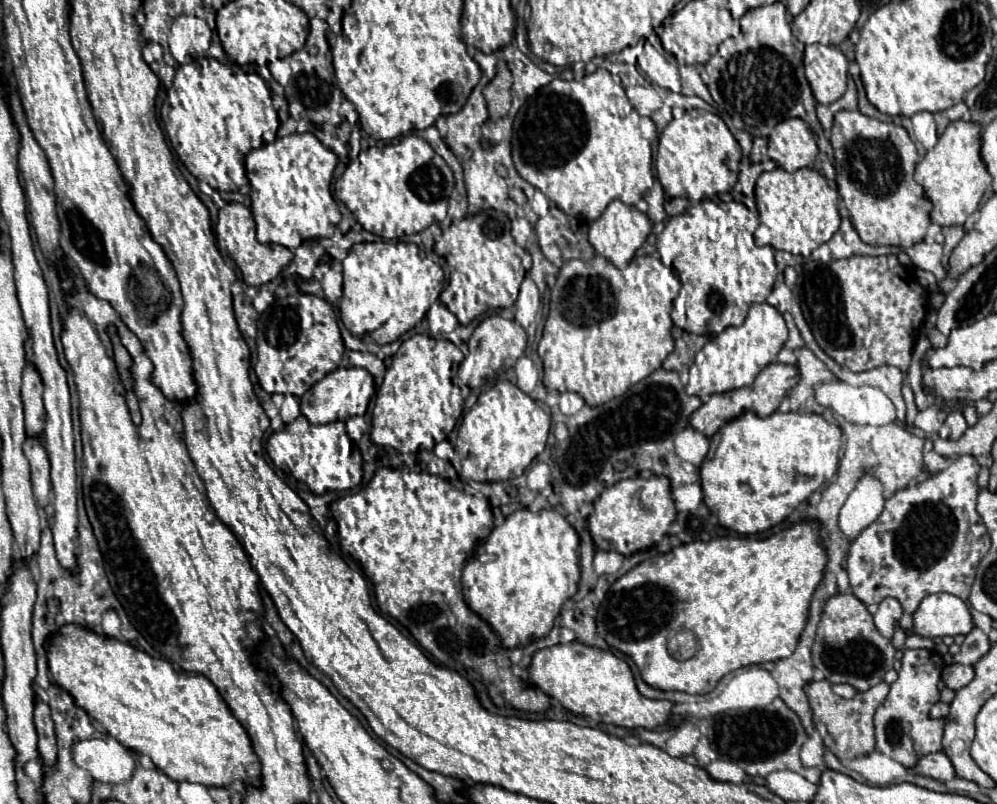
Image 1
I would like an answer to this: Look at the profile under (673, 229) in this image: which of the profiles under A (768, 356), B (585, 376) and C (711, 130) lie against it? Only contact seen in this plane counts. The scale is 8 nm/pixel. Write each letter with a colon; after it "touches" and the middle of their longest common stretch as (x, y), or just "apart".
A: touches (741, 323)
B: touches (678, 288)
C: touches (704, 200)

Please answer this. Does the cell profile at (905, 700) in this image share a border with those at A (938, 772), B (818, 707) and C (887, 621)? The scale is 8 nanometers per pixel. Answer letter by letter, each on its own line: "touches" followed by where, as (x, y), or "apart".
A: touches (926, 755)
B: touches (873, 718)
C: apart

